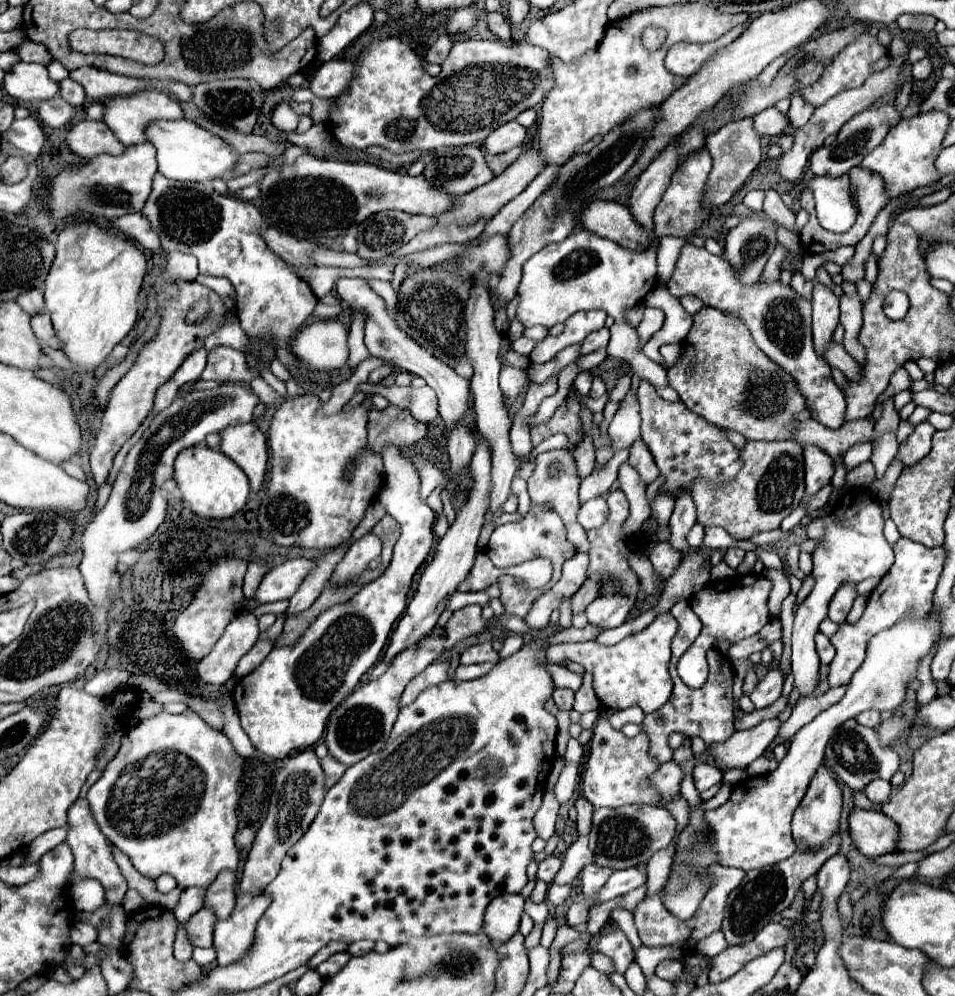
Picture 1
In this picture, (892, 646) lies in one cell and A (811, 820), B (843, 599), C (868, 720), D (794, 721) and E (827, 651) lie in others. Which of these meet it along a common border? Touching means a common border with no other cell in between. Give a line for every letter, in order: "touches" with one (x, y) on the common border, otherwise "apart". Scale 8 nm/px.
A: touches (798, 803)
B: apart
C: touches (867, 710)
D: touches (819, 712)
E: apart

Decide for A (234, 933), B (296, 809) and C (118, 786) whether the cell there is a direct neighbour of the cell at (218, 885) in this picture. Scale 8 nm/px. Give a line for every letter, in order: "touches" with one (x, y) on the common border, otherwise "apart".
A: touches (231, 910)
B: touches (236, 884)
C: touches (218, 875)

